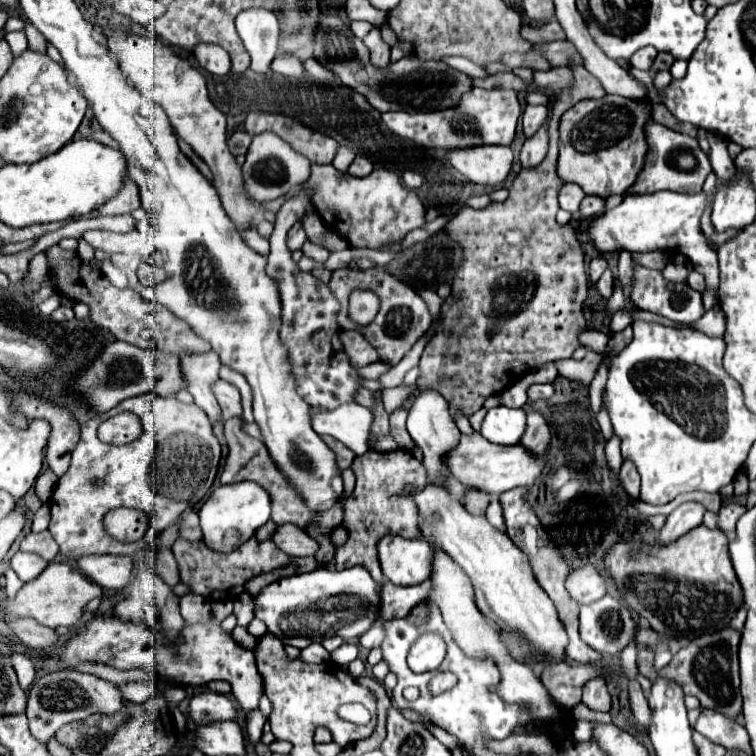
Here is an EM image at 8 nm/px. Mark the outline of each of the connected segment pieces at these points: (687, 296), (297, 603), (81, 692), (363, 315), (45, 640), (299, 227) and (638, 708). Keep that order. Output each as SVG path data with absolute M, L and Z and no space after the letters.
M632 263L632 271L634 271L634 275L632 275L630 299L634 301L636 307L640 307L644 311L664 315L664 317L668 317L672 321L678 321L678 323L692 323L692 321L696 321L704 315L702 295L698 291L694 291L688 283L670 283L670 281L664 279L662 271L642 267L640 263Z
M356 565L344 571L332 567L318 567L310 573L282 577L268 585L256 597L254 615L266 623L268 633L278 637L284 645L304 649L312 641L328 637L342 637L346 643L358 639L380 619L380 587L370 573Z
M54 671L36 679L30 689L30 695L28 695L30 733L38 741L46 743L66 723L82 721L94 713L116 715L122 711L122 707L124 707L124 699L118 685L80 671Z
M354 293L354 297L350 297L350 317L360 325L370 323L376 311L378 297L374 297L374 293Z
M16 617L6 621L6 625L12 629L12 633L28 647L32 649L44 649L50 647L54 643L58 643L58 635L54 633L54 629L40 625L34 619L26 619L26 617Z
M298 221L298 223L290 229L290 233L288 233L288 245L290 245L292 251L296 251L296 249L300 249L300 247L304 245L306 239L308 239L308 237L306 237L306 231L304 231L304 223Z
M630 681L630 707L634 711L634 717L640 725L648 727L650 725L650 707L648 701L638 685L638 681Z

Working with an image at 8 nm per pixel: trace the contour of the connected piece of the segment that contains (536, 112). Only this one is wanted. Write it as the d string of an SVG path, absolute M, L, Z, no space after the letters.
M528 105L522 115L522 125L524 125L524 135L532 137L538 131L538 125L548 119L548 107L546 105Z

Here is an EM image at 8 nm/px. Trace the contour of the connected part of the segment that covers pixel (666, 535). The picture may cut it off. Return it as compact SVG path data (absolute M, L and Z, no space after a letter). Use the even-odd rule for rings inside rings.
M682 503L668 515L666 525L660 529L658 545L670 545L678 541L682 535L686 535L688 531L702 523L702 515L704 507L700 503Z

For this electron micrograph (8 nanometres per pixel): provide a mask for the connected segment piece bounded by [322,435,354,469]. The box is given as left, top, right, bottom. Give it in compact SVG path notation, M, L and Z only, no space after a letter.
M326 435L326 437L322 437L322 439L324 439L324 441L326 441L326 445L336 453L340 469L348 469L348 467L352 465L352 461L354 461L354 453L352 453L346 445L338 443L338 441L336 441L334 437L330 437L330 435Z

